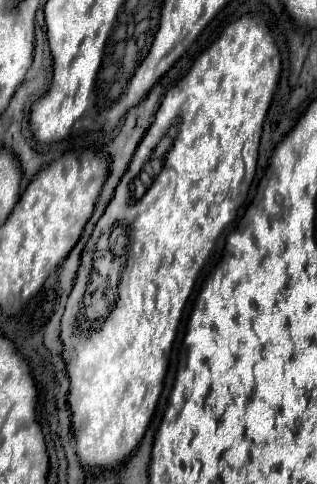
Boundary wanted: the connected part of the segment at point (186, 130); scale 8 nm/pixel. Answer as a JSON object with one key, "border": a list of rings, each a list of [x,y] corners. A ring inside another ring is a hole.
{"border":[[[242,16],[240,20],[232,22],[230,26],[226,26],[222,30],[222,34],[218,36],[218,40],[192,64],[192,68],[188,70],[188,74],[166,92],[166,96],[162,98],[162,104],[156,112],[156,118],[152,122],[152,126],[148,128],[148,132],[144,134],[140,146],[136,148],[136,154],[126,170],[126,174],[122,176],[112,202],[108,204],[106,212],[102,214],[102,218],[98,220],[98,226],[94,228],[94,234],[90,236],[84,252],[82,252],[82,264],[76,276],[76,284],[74,290],[68,298],[66,304],[66,312],[62,316],[62,332],[60,332],[60,340],[64,344],[64,360],[68,366],[68,378],[70,378],[70,392],[68,392],[68,402],[70,402],[70,412],[72,412],[72,424],[74,424],[74,434],[76,434],[76,452],[80,456],[80,462],[84,466],[90,468],[110,468],[110,466],[118,466],[120,462],[124,462],[132,450],[140,444],[148,422],[152,418],[152,412],[156,408],[158,396],[162,392],[162,384],[164,384],[164,376],[166,376],[166,368],[168,368],[168,352],[172,348],[174,336],[176,336],[176,328],[182,316],[182,306],[186,304],[192,286],[196,282],[198,272],[204,266],[204,260],[210,256],[212,248],[222,234],[224,229],[234,220],[238,208],[242,206],[248,188],[252,184],[252,178],[256,174],[256,158],[258,158],[258,144],[260,144],[260,132],[262,132],[262,122],[266,118],[266,112],[270,108],[270,102],[274,98],[276,86],[278,86],[278,78],[280,78],[280,54],[278,54],[278,46],[268,30],[264,20],[258,16]],[[134,180],[140,180],[146,186],[144,196],[136,202],[130,204],[130,184]]]}

